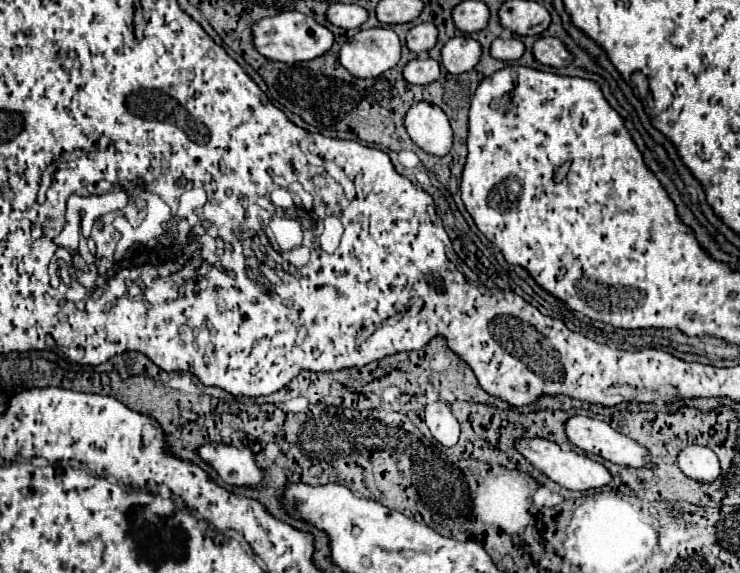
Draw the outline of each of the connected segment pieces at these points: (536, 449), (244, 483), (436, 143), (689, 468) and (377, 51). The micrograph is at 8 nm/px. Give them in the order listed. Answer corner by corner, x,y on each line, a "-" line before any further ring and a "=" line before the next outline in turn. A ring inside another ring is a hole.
543,438
521,440
521,442
517,442
517,450
519,450
535,468
539,468
539,470
541,470
543,474
547,474
553,482
557,482
559,486
563,486
563,488
567,488
567,490
585,492
585,490
593,490
593,488
607,486
607,484
613,480
611,472
609,472
603,464
599,464
599,462
587,458
585,454
577,454
577,452
573,452
573,450
567,450
567,448
561,450
555,442
549,442
549,440
543,440
=
205,442
195,452
219,474
225,484
239,488
261,488
263,472
247,446
235,448
223,442
=
417,102
407,110
405,128
411,140
433,156
445,156
453,144
453,130
445,112
429,102
=
689,446
679,452
681,472
701,484
713,484
721,476
721,466
711,448
=
391,28
359,30
341,48
341,64
357,78
377,78
401,58
399,36

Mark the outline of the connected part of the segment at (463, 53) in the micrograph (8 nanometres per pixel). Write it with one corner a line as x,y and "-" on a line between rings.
467,36
451,38
441,50
443,66
451,74
463,74
473,70
473,66
479,62
479,56
481,56
481,44

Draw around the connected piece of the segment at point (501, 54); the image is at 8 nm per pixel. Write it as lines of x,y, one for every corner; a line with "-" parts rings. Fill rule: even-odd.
497,38
491,46
491,54
497,60
517,60
523,56
523,52
525,52
525,44
519,38
509,38
509,40

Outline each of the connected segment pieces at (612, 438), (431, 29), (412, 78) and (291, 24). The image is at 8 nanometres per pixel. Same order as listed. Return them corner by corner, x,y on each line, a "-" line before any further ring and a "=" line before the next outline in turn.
573,416
567,422
569,440
587,454
601,456
613,464
629,466
629,468
651,468
649,450
639,446
625,434
615,432
607,422
589,418
589,416
=
423,22
413,26
407,32
407,48
411,52
429,52
437,44
437,26
431,22
=
415,58
411,60
405,70
403,76
409,84
431,84
439,78
439,64
431,58
=
281,12
273,18
263,18
257,22
253,28
255,36
255,48
269,60
279,60
279,62
303,62
303,60
313,60
325,52
335,42
333,32
327,26
321,26
315,22
315,18
301,14
301,12

